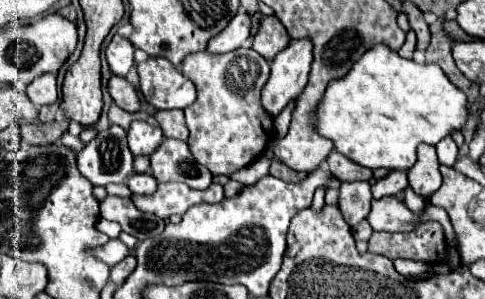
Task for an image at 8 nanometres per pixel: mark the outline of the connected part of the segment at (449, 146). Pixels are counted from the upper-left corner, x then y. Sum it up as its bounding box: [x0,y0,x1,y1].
[437,136,457,166]

